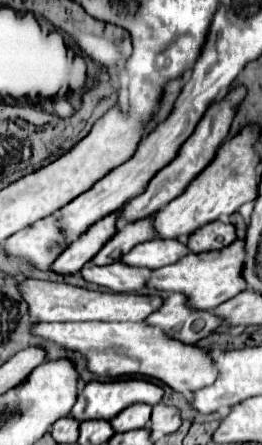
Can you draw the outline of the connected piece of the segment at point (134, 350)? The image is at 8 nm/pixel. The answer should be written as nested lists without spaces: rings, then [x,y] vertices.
[[[37,323],[33,327],[33,335],[55,341],[61,347],[81,351],[87,357],[89,371],[107,379],[143,375],[167,383],[173,391],[193,393],[211,385],[219,373],[209,351],[171,339],[161,327],[151,327],[147,323]]]

